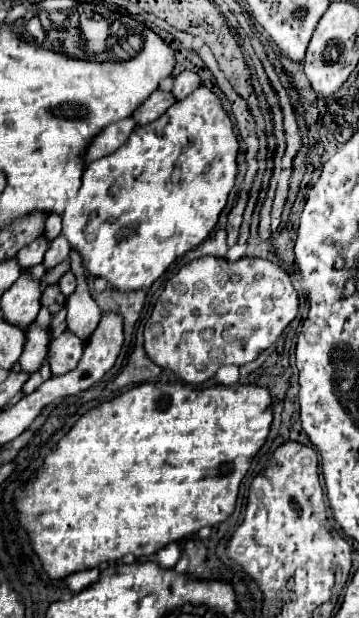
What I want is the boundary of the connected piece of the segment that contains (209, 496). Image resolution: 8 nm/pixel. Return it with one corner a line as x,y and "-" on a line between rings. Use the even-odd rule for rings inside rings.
142,383
138,387
124,391
122,395
114,397
112,401
102,403
100,407
92,409
84,417
80,417
78,423
68,431
68,435
56,445
54,453
50,457
46,457
44,467
40,469
40,473
36,477
36,483
28,485
16,493
16,509
18,509
20,521
26,527
26,531
30,531
32,547
38,553
46,573
50,573
50,577
54,577
54,579
64,579
76,571
96,567
102,561
122,559
126,555
134,555
134,557
154,555
168,543
196,535
206,525
218,525
218,523
226,521
234,513
240,481
246,475
246,471
250,469
254,455
266,443
266,437
270,433
270,425
274,419
270,405
272,405
270,391
266,387
256,387
256,385
236,383
236,385
192,387
192,385
182,385
182,383

